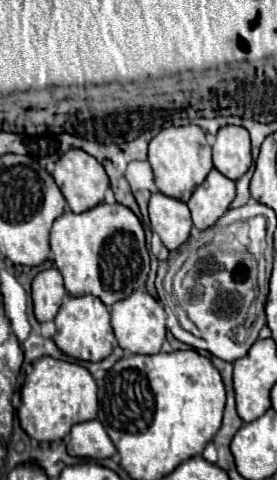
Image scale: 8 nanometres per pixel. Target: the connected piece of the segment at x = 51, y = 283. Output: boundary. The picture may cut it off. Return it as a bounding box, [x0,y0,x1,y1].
[33,267,65,323]

